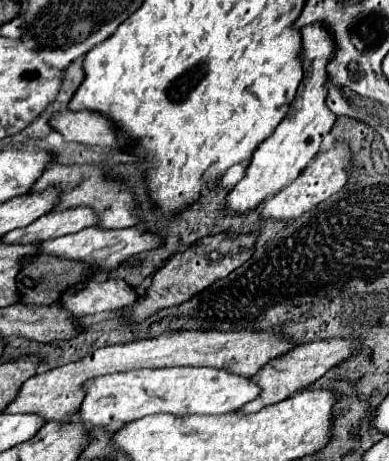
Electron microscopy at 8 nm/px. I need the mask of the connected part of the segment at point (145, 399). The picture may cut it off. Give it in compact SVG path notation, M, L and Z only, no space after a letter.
M161 368L133 370L125 374L97 376L85 384L85 398L79 408L79 420L85 426L119 426L149 414L225 414L259 396L259 386L245 376L235 376L215 368Z

